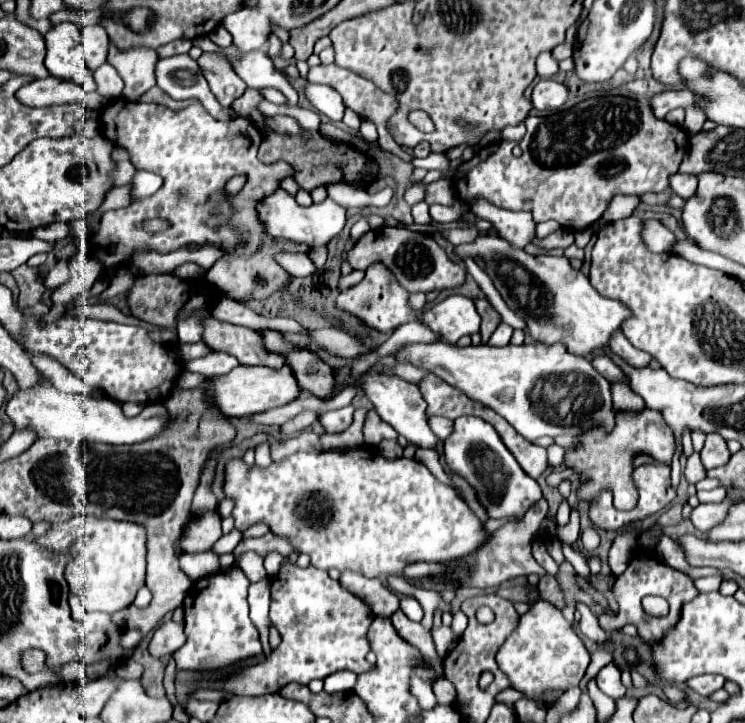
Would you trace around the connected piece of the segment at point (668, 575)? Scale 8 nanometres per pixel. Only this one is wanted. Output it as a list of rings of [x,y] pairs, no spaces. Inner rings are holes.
[[[639,556],[635,558],[635,564],[629,564],[627,570],[617,576],[615,584],[613,584],[613,596],[619,604],[619,614],[611,620],[609,616],[601,614],[599,616],[599,624],[603,626],[603,630],[611,630],[611,628],[621,628],[625,624],[635,624],[637,630],[639,630],[639,636],[651,644],[655,642],[655,638],[659,638],[659,634],[663,634],[663,630],[667,630],[667,626],[673,626],[681,614],[681,606],[685,602],[689,602],[691,598],[695,598],[695,594],[699,594],[699,590],[695,588],[693,580],[673,568],[669,568],[667,564],[659,562],[655,556]],[[647,594],[653,594],[653,596],[661,596],[669,602],[669,614],[667,616],[661,616],[661,618],[655,618],[655,616],[649,616],[643,608],[641,608],[641,598],[647,596]]]

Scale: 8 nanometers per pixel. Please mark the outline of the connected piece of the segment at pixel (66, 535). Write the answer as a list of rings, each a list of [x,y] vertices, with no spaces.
[[[75,516],[53,526],[53,536],[35,538],[41,546],[61,552],[75,552],[77,558],[69,562],[65,578],[69,590],[81,600],[85,612],[117,612],[127,608],[137,590],[145,584],[145,556],[147,536],[143,526],[133,522],[117,522],[105,518]]]

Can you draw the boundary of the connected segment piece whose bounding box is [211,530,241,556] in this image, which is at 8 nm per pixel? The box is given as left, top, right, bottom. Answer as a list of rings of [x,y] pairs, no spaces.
[[[231,530],[227,536],[221,536],[217,542],[215,542],[215,546],[211,548],[211,552],[215,552],[215,554],[229,554],[229,552],[233,552],[235,550],[235,546],[239,544],[239,540],[241,540],[241,532],[239,530]]]

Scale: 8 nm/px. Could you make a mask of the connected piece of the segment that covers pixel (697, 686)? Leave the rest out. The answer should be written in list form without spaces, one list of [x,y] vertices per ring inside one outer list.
[[[695,676],[695,678],[687,680],[685,684],[687,684],[691,690],[695,690],[697,694],[701,694],[701,696],[711,696],[715,690],[723,688],[725,682],[727,682],[727,680],[725,680],[723,676]]]

